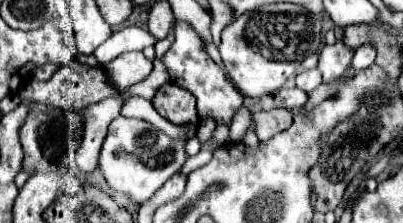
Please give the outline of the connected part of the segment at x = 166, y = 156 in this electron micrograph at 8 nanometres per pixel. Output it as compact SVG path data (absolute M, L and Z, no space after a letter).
M119 115L111 121L107 137L99 153L99 169L107 185L119 193L125 193L133 203L147 201L173 173L185 163L185 145L165 137L159 129L143 119L129 119Z

